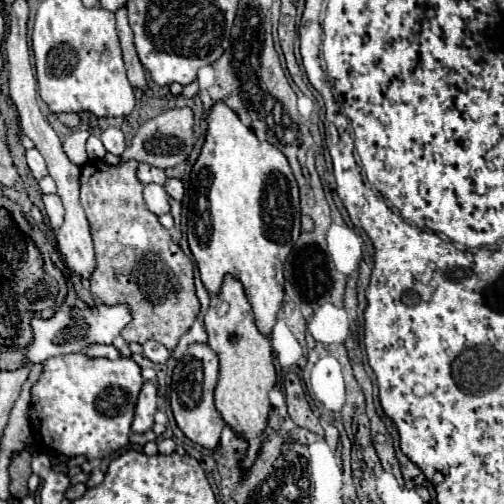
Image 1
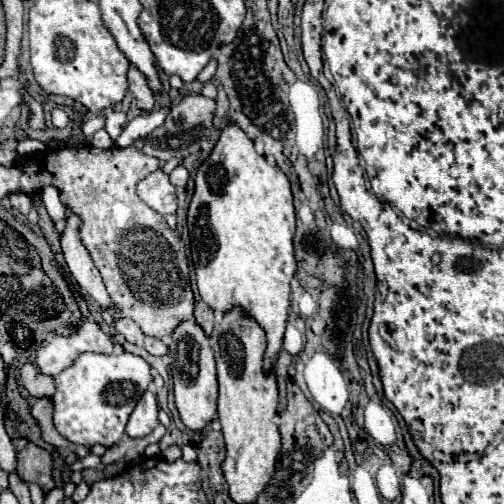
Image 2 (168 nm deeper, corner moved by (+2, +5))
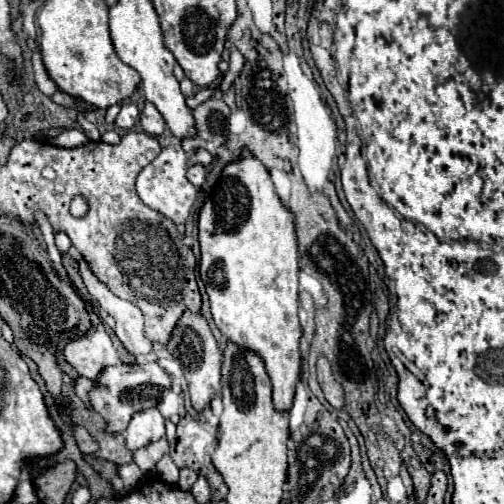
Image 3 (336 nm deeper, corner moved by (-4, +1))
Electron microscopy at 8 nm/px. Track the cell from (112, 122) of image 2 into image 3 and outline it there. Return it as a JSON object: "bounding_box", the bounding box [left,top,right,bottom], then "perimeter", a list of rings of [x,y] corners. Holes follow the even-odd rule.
{"bounding_box":[116,102,140,130],"perimeter":[[[124,102],[124,104],[122,104],[122,110],[120,110],[118,118],[116,118],[116,126],[118,126],[118,128],[128,130],[128,128],[132,128],[132,126],[136,124],[136,120],[138,120],[138,118],[140,118],[138,106],[136,106],[136,104],[132,104],[132,102]]]}

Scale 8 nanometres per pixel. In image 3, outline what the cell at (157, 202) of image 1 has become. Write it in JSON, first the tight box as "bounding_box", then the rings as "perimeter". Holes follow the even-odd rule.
{"bounding_box":[136,142,198,224],"perimeter":[[[178,142],[170,144],[170,146],[164,146],[162,152],[154,158],[154,162],[150,162],[138,176],[136,180],[136,190],[138,190],[138,196],[142,198],[142,202],[154,210],[158,210],[160,214],[164,214],[166,218],[170,218],[172,222],[180,224],[180,222],[186,222],[188,214],[190,214],[190,208],[198,196],[198,190],[190,184],[190,180],[186,178],[186,160],[190,158],[188,152],[182,150],[182,146]]]}

